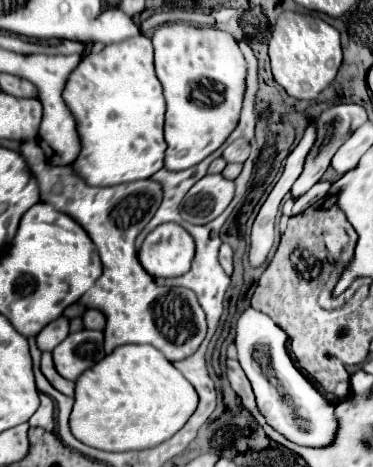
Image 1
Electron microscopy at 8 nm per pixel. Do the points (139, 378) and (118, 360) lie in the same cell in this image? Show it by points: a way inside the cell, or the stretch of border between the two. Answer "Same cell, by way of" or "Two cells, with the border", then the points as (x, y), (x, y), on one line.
Same cell, by way of (135, 375)

